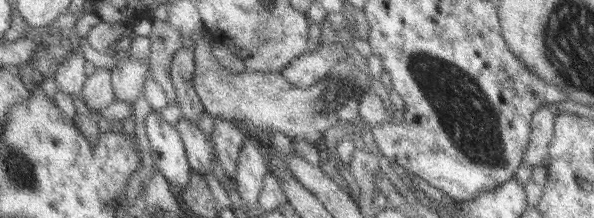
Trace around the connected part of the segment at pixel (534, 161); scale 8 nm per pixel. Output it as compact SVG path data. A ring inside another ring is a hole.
M549 104L541 105L531 116L531 130L528 143L525 145L521 162L527 166L542 166L548 156L548 144L552 139L552 125L555 115Z

